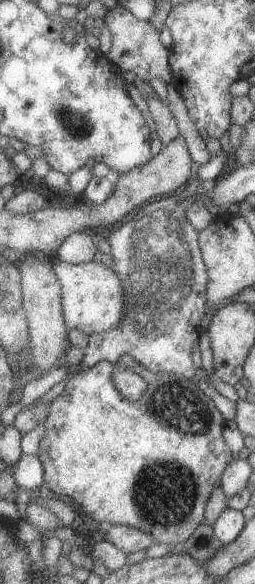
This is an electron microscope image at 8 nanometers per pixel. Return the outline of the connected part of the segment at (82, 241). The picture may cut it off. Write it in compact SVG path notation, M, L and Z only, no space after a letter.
M92 230L84 233L73 233L60 245L60 249L56 251L54 257L74 265L94 261L94 257L98 253L98 245L92 239L94 233Z

